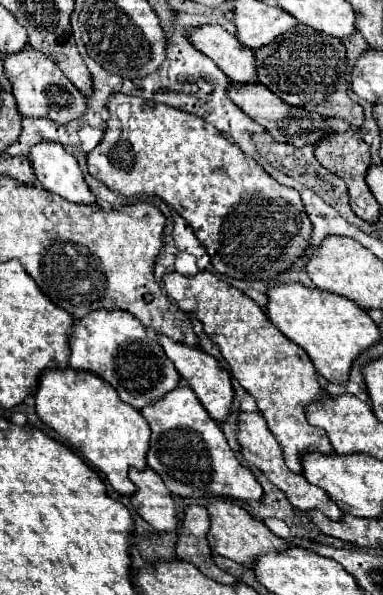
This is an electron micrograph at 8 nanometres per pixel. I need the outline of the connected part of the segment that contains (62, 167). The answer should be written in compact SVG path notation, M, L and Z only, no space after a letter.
M44 141L32 147L30 163L42 187L78 205L96 207L96 197L86 185L78 161L60 143Z

